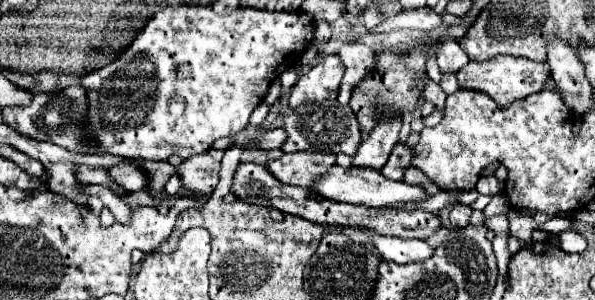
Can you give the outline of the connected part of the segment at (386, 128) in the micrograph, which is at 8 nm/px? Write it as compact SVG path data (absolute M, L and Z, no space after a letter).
M398 116L380 118L376 128L370 132L370 136L366 140L360 140L358 152L352 158L352 166L380 170L386 164L394 144L398 142L400 126L402 126L402 120Z

